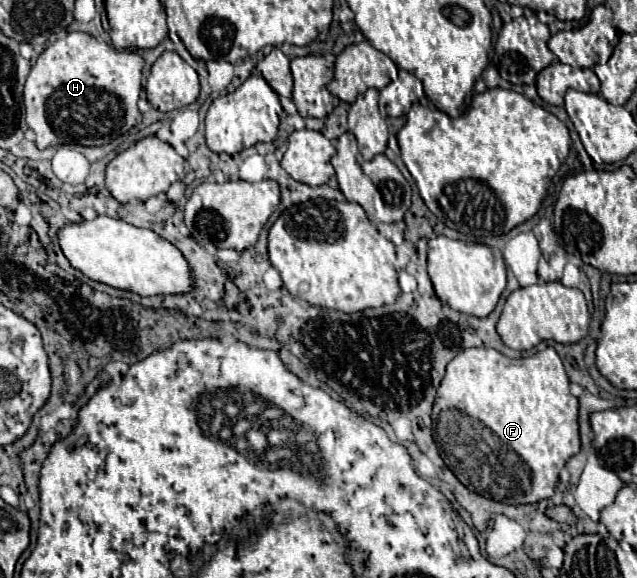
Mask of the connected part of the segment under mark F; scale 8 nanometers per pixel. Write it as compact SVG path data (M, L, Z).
M490 347L462 349L446 365L446 375L436 393L440 413L434 423L434 439L440 457L462 485L482 497L510 505L548 499L558 483L558 473L580 451L578 399L570 395L568 387L568 375L552 347L520 359L510 359Z

